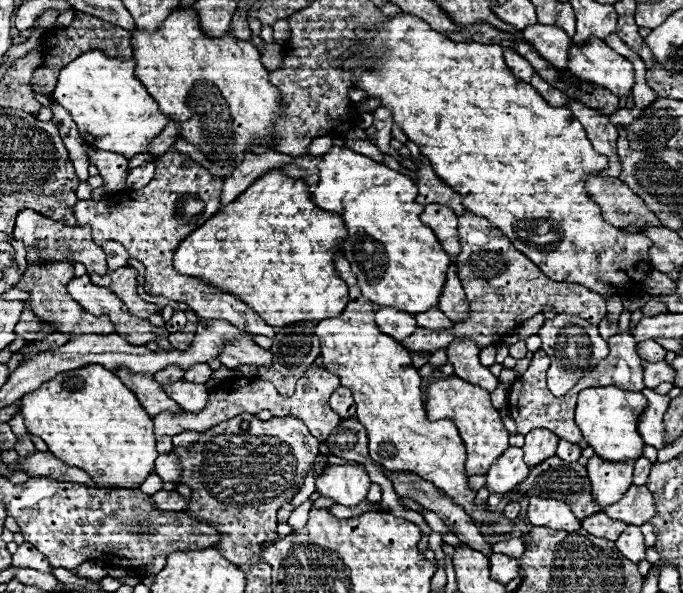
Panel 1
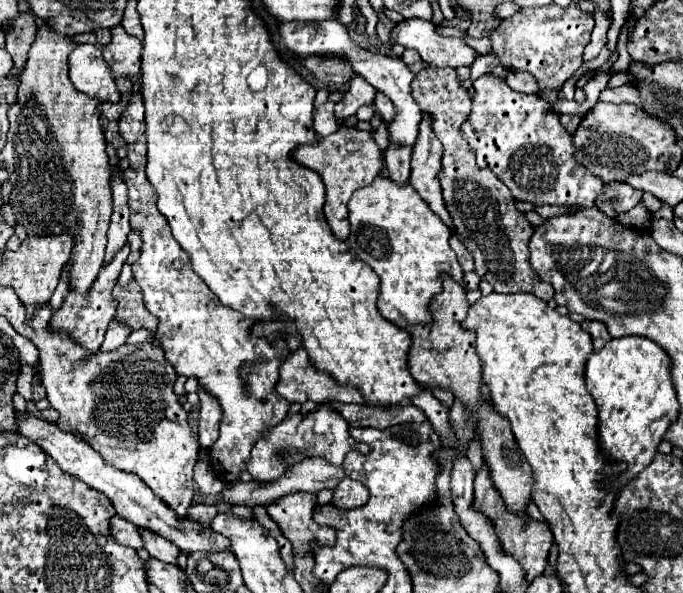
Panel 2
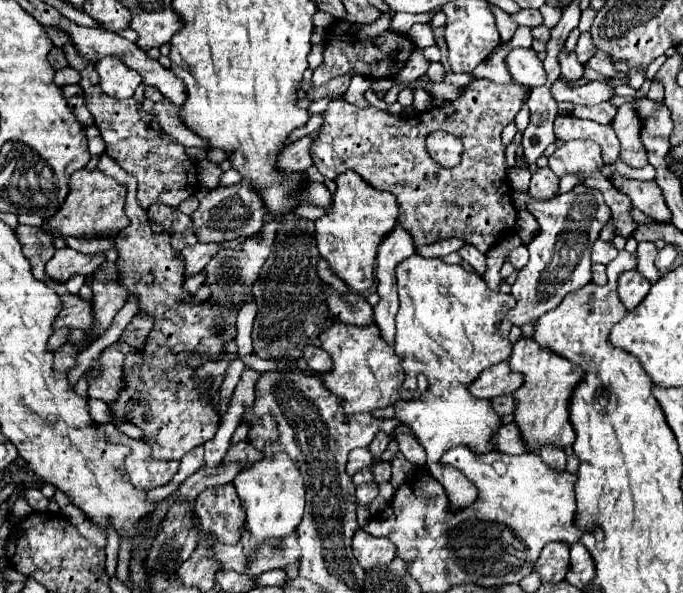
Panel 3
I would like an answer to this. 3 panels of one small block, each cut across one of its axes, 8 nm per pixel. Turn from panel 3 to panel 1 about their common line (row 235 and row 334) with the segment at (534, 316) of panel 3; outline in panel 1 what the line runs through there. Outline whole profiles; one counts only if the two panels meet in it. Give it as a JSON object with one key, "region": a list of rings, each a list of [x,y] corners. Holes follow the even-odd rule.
{"region":[[[556,316],[552,320],[546,320],[544,326],[540,328],[540,338],[542,338],[542,350],[550,358],[548,388],[554,396],[568,394],[576,386],[576,382],[584,378],[586,370],[594,368],[610,352],[608,342],[598,334],[598,326],[580,320],[578,316]]]}

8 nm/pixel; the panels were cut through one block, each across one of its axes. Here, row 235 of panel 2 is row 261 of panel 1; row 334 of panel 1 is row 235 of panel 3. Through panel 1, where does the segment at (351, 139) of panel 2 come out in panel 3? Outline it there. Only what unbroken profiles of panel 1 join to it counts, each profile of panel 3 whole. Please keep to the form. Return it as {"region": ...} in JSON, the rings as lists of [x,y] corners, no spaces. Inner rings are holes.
{"region":[[[348,170],[336,178],[336,194],[334,194],[334,206],[326,216],[316,220],[316,242],[318,252],[328,260],[330,270],[352,290],[364,292],[372,288],[374,284],[374,264],[376,264],[376,252],[382,242],[382,236],[386,236],[398,220],[398,200],[390,192],[378,192],[370,184],[366,184],[356,172]]]}

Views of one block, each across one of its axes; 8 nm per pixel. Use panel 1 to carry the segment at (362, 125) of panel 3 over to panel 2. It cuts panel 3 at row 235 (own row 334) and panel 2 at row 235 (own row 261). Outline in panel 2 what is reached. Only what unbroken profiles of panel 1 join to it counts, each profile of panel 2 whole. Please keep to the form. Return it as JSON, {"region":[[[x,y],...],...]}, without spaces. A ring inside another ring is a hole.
{"region":[[[422,68],[412,80],[412,96],[420,104],[422,112],[434,118],[432,130],[444,144],[440,184],[446,208],[454,220],[456,236],[474,256],[476,274],[494,286],[494,292],[516,294],[528,292],[542,300],[554,296],[554,288],[542,282],[530,268],[528,240],[532,236],[532,224],[516,210],[510,190],[488,170],[476,166],[474,154],[460,134],[460,124],[470,114],[470,98],[460,84],[454,68]]]}

